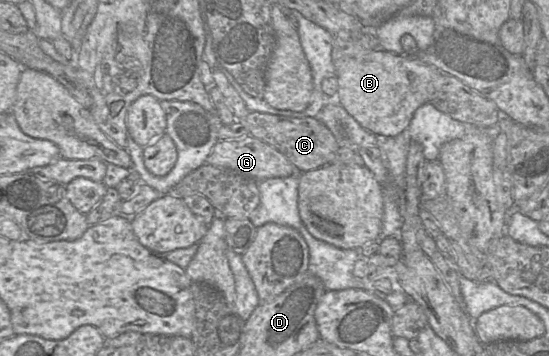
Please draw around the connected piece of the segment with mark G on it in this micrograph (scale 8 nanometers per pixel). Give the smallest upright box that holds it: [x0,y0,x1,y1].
[168,135,296,219]

